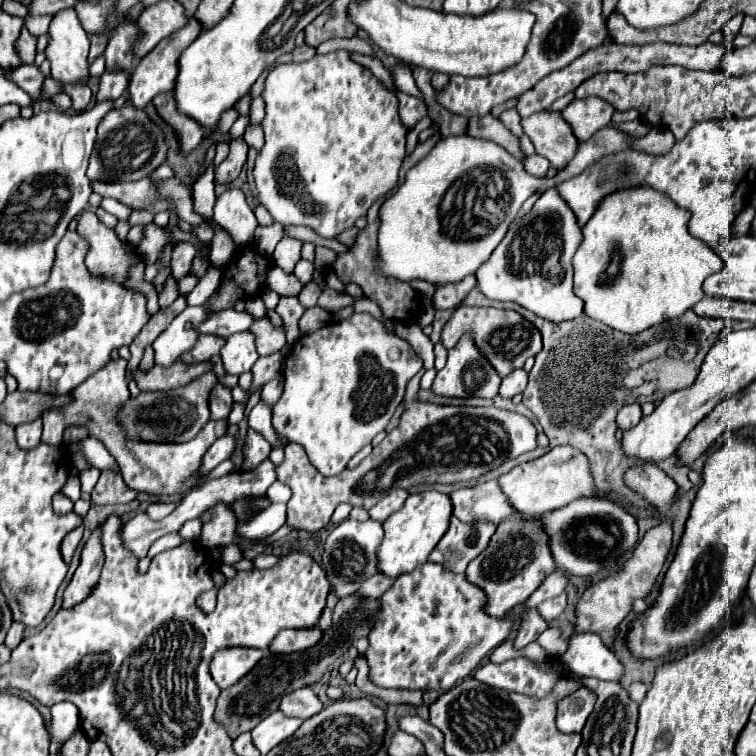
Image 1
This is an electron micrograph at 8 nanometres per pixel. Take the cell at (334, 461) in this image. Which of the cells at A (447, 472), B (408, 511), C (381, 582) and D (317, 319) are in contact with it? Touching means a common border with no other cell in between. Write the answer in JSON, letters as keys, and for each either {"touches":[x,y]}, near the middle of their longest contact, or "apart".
{"A":{"touches":[312,464]},"B":"apart","C":"apart","D":{"touches":[317,329]}}

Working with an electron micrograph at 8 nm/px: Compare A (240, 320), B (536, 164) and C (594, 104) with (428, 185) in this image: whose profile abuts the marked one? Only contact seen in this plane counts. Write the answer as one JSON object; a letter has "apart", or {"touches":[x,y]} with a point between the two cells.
{"A":"apart","B":{"touches":[528,172]},"C":{"touches":[593,135]}}

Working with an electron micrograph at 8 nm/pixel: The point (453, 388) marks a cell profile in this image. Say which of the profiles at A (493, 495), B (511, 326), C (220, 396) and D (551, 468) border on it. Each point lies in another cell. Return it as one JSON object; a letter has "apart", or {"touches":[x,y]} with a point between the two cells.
{"A":"apart","B":{"touches":[479,352]},"C":"apart","D":"apart"}

